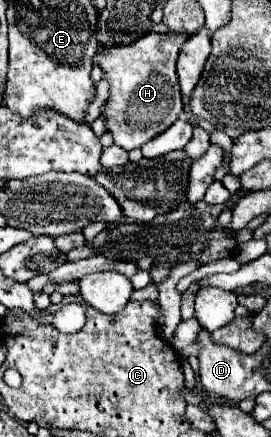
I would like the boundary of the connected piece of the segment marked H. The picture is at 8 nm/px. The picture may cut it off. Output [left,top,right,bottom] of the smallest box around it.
[92,31,186,151]

